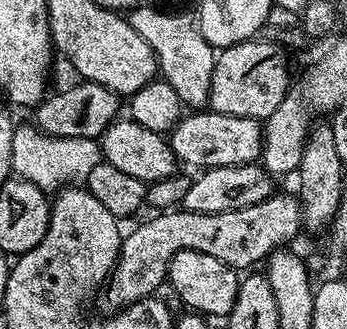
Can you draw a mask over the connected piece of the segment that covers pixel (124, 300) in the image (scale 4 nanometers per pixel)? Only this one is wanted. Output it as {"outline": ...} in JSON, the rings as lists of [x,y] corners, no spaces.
{"outline":[[[274,193],[265,202],[241,207],[235,211],[204,214],[184,208],[170,208],[157,212],[146,222],[141,222],[121,240],[121,251],[113,272],[103,290],[105,302],[112,308],[124,308],[152,298],[160,286],[167,282],[169,265],[174,254],[190,250],[203,252],[203,256],[215,256],[238,272],[248,271],[256,262],[264,263],[270,254],[288,247],[289,241],[303,230],[301,203],[289,194]]]}

